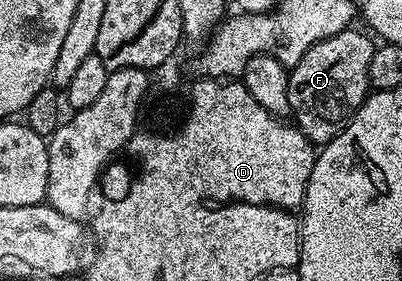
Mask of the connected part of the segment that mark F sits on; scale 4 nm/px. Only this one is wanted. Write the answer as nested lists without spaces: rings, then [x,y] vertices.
[[[349,26],[310,46],[310,50],[306,50],[306,54],[302,54],[299,62],[289,71],[290,116],[313,146],[329,144],[351,122],[352,115],[370,95],[368,71],[377,45],[372,44],[373,37],[367,31],[355,32],[354,29]]]

